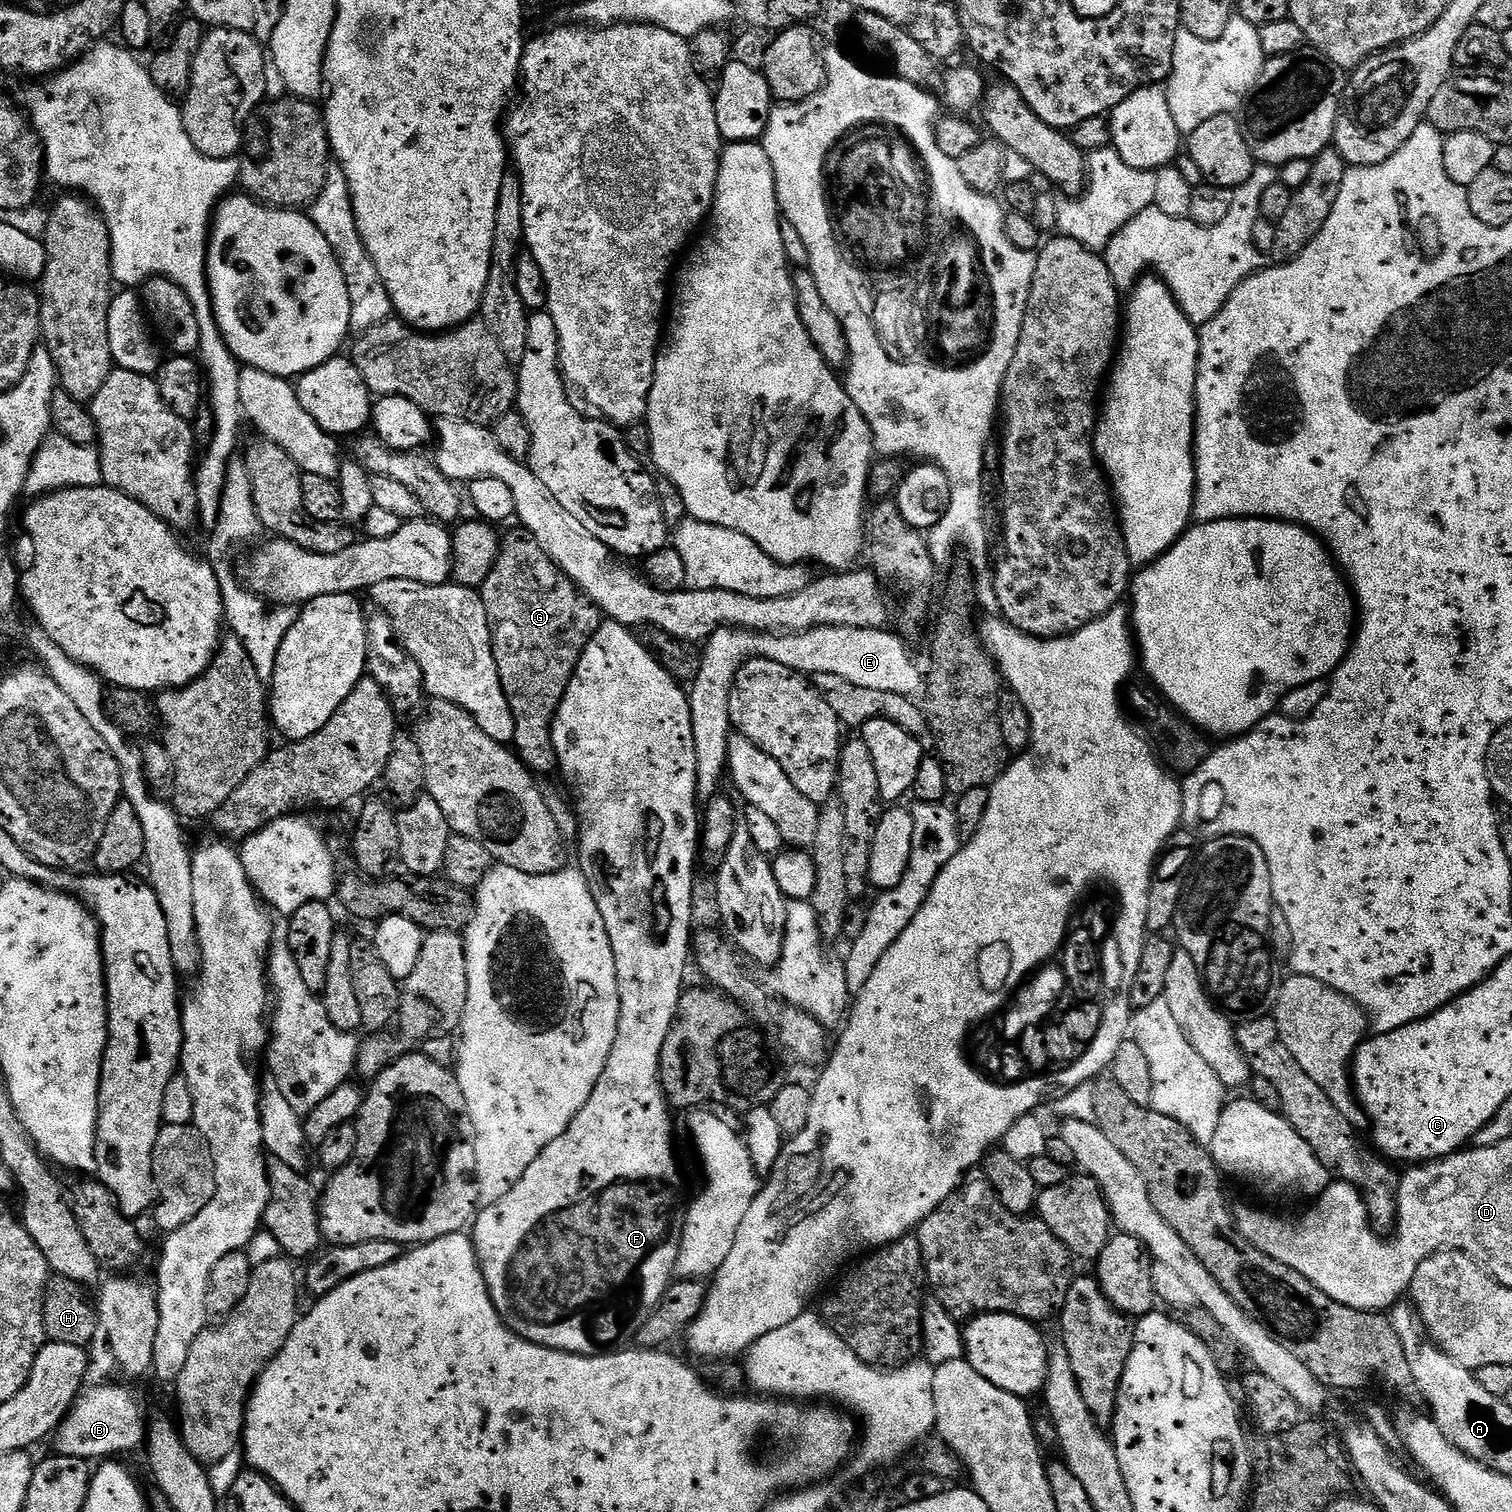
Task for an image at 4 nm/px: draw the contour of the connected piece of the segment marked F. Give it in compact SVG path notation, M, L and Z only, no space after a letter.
M615 622L601 623L600 629L598 629L590 638L590 642L586 646L586 650L582 654L582 658L578 662L574 674L570 678L570 686L566 686L566 694L558 706L556 717L552 723L552 745L554 746L554 754L556 755L556 768L558 769L558 772L561 772L561 774L564 775L565 786L572 791L573 801L571 800L571 803L574 805L574 812L578 817L578 841L580 840L580 861L578 861L578 867L590 886L590 894L598 906L598 914L602 914L602 922L606 922L606 934L610 934L610 946L614 950L614 966L618 970L618 998L620 999L618 1038L614 1038L614 1046L610 1050L610 1058L606 1062L606 1070L602 1070L602 1078L598 1078L598 1086L594 1086L594 1094L590 1094L590 1102L586 1102L586 1106L582 1106L582 1110L578 1110L574 1122L570 1122L568 1129L566 1129L558 1138L554 1138L554 1142L550 1142L546 1146L546 1150L542 1150L542 1154L538 1154L538 1158L534 1158L534 1162L530 1162L530 1166L526 1171L524 1171L520 1181L515 1184L515 1186L512 1187L505 1196L498 1198L498 1202L494 1202L493 1204L479 1209L478 1215L475 1217L474 1223L470 1228L472 1244L476 1248L476 1257L480 1263L480 1269L482 1270L482 1278L486 1282L490 1298L494 1302L498 1314L502 1319L504 1319L506 1327L508 1327L513 1334L521 1336L524 1340L529 1340L535 1344L541 1344L544 1348L553 1348L559 1352L572 1352L575 1356L607 1356L610 1352L619 1352L627 1349L629 1345L635 1341L638 1330L646 1321L648 1321L648 1319L650 1319L650 1317L652 1317L652 1313L655 1312L657 1306L660 1304L660 1299L666 1294L668 1285L673 1283L674 1269L678 1262L678 1254L680 1253L680 1239L684 1233L684 1218L688 1214L688 1205L690 1203L690 1196L687 1196L687 1194L684 1193L684 1172L680 1169L679 1162L676 1161L676 1148L672 1145L672 1120L668 1117L668 1112L670 1113L670 1105L668 1101L664 1099L664 1091L660 1085L660 1055L662 1054L662 1046L666 1042L666 1034L670 1034L670 1030L672 1029L672 1023L676 1017L680 996L686 990L686 983L684 984L684 971L687 970L688 964L690 968L690 949L694 944L694 927L692 928L692 883L696 880L696 864L698 868L698 845L700 842L700 822L702 819L701 813L698 811L698 804L696 808L698 793L696 790L694 730L692 729L690 705L688 705L688 692L685 691L685 689L680 689L683 688L681 681L675 680L675 678L665 670L663 663L661 663L661 661L657 659L657 657L653 655L653 653L649 651L643 643L641 643L641 641L641 645L636 641L636 636L632 632L635 631L633 631L631 627L623 624L617 624Z

